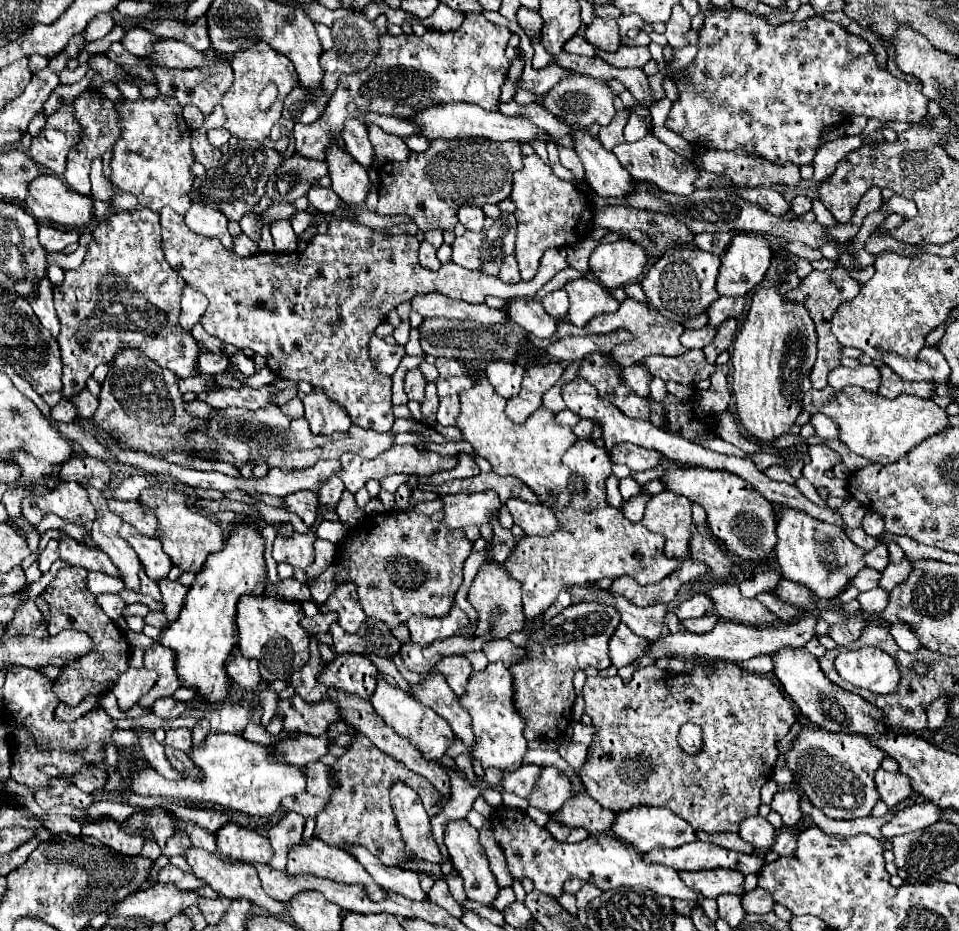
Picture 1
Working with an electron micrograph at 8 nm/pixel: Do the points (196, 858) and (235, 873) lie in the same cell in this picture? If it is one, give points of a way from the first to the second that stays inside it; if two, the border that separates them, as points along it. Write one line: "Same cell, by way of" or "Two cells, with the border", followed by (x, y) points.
Same cell, by way of (216, 866)

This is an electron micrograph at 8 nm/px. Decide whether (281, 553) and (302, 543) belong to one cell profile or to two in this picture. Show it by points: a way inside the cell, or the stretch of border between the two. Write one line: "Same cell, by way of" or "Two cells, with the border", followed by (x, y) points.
Same cell, by way of (291, 548)

